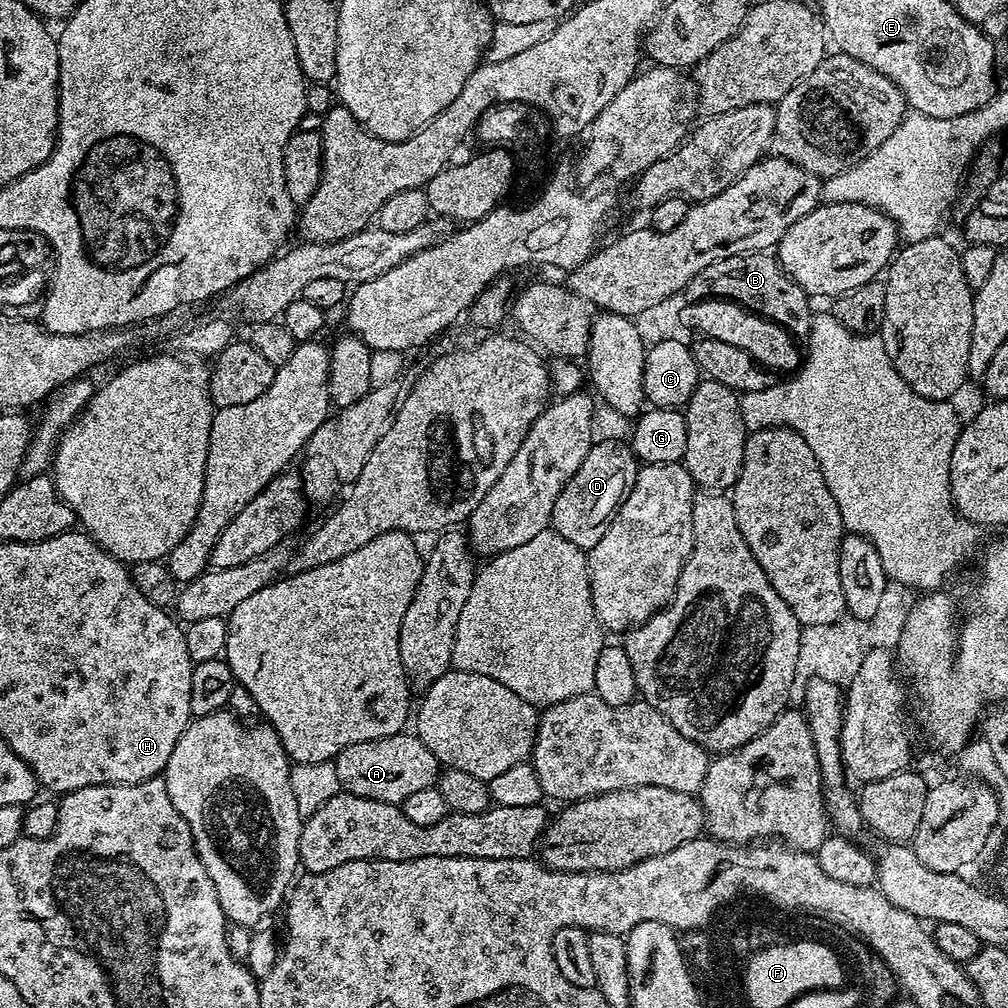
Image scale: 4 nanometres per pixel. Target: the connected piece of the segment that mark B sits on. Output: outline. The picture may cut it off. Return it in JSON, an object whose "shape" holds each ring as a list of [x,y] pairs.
{"shape":[[[767,251],[747,252],[741,256],[722,258],[706,266],[706,270],[694,274],[682,296],[688,302],[713,298],[732,301],[780,324],[796,338],[806,338],[812,333],[813,301],[808,293],[802,290],[802,286],[798,286],[798,282],[794,282],[785,274],[779,259]]]}

